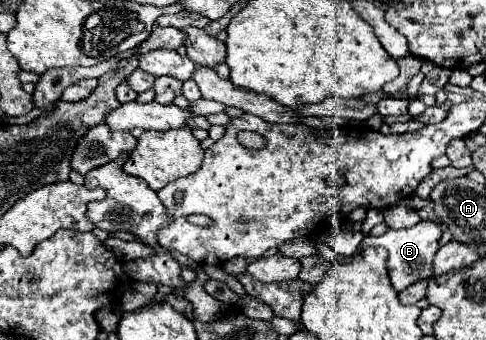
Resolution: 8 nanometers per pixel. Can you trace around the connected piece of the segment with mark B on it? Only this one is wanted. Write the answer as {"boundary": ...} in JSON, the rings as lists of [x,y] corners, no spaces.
{"boundary":[[[430,219],[430,221],[420,221],[418,225],[408,227],[408,229],[388,229],[380,237],[364,237],[364,243],[360,245],[360,249],[370,247],[370,245],[384,247],[388,251],[388,273],[390,273],[392,287],[396,291],[404,291],[412,283],[416,283],[420,279],[430,279],[434,275],[432,261],[434,261],[436,251],[440,249],[440,245],[438,245],[440,235],[442,235],[440,221]]]}

